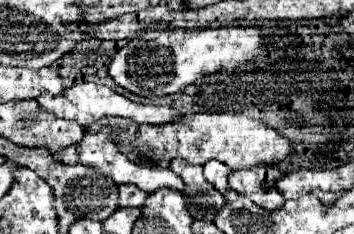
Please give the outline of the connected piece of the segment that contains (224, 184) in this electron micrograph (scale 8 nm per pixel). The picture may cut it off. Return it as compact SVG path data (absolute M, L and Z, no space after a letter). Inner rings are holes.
M210 160L206 166L204 166L204 176L210 184L216 186L216 190L226 198L226 202L232 202L234 198L238 198L238 194L228 186L228 174L232 170L226 168L226 164L218 162L218 160Z

